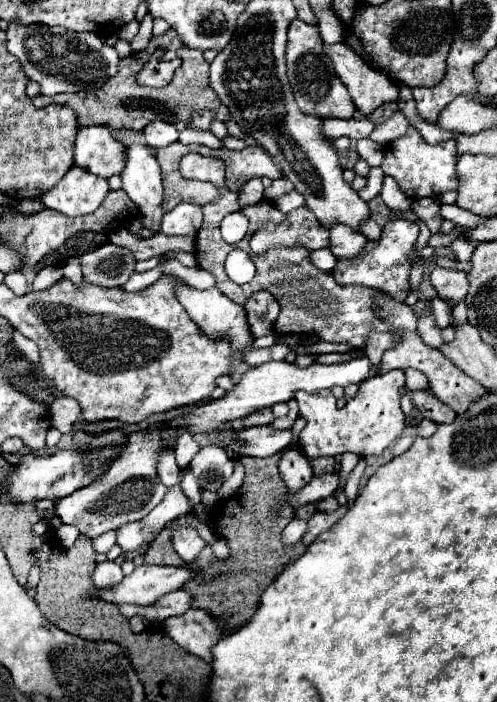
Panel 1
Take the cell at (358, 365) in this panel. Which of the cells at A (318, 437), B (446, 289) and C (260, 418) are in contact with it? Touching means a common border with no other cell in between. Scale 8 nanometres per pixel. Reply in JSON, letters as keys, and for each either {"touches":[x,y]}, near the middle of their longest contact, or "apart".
{"A":{"touches":[310,392]},"B":"apart","C":{"touches":[250,412]}}

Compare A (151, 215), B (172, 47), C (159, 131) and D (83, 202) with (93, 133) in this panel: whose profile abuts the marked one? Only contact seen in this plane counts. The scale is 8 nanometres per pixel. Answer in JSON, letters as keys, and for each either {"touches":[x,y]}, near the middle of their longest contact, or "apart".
{"A":{"touches":[124,161]},"B":{"touches":[95,125]},"C":"apart","D":{"touches":[91,172]}}

